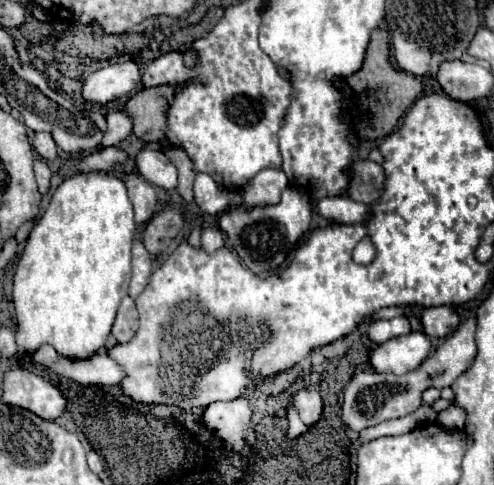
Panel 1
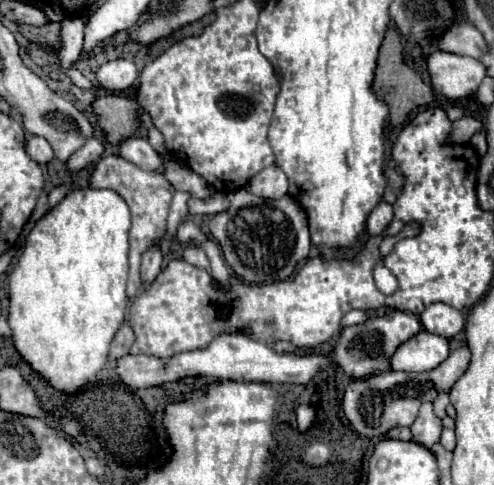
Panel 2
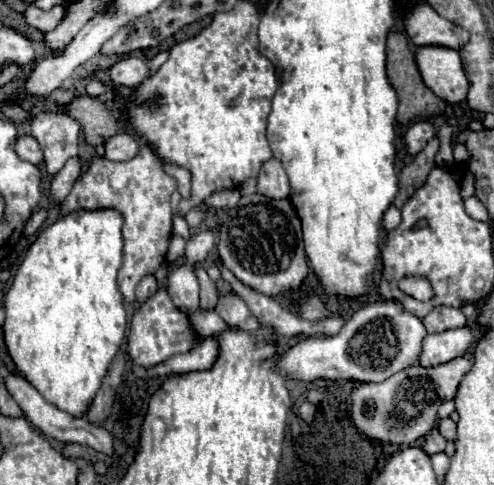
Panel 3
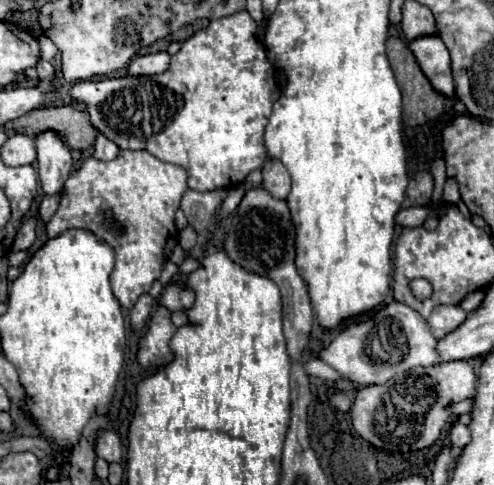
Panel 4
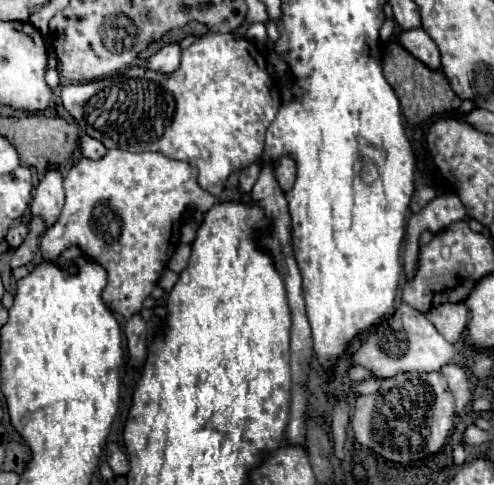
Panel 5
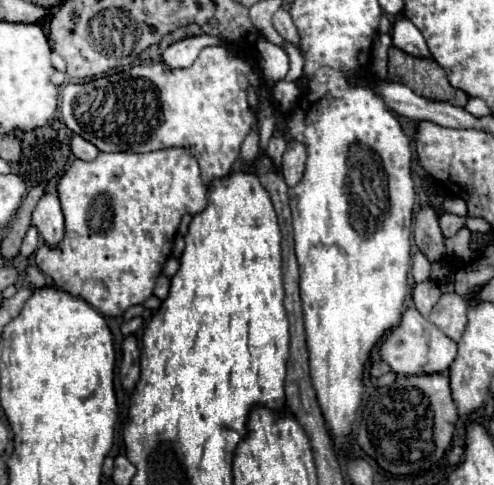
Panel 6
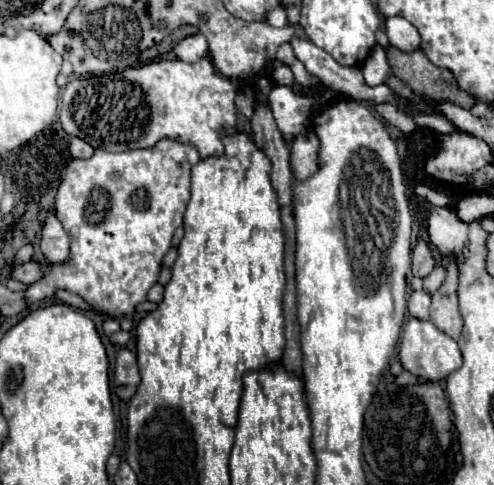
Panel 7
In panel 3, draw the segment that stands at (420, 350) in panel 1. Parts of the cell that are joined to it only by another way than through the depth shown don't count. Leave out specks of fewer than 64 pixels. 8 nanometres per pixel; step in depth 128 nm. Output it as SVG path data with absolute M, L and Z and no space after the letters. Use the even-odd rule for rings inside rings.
M456 328L438 334L426 334L422 340L422 352L418 364L424 368L432 368L462 356L476 342L476 334L472 328Z

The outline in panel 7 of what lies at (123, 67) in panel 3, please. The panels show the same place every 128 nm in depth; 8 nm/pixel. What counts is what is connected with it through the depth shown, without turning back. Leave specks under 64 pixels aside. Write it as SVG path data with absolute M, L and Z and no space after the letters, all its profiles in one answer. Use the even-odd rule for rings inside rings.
M194 34L194 36L184 38L178 46L174 46L172 52L176 54L178 60L192 64L192 62L196 62L208 54L208 42L202 34Z

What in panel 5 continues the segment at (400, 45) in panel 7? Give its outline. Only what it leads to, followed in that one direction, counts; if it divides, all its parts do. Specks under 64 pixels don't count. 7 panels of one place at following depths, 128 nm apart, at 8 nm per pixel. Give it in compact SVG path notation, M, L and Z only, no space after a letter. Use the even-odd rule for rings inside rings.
M422 28L402 32L400 44L420 62L424 62L428 68L434 68L434 70L440 68L440 50L436 42Z

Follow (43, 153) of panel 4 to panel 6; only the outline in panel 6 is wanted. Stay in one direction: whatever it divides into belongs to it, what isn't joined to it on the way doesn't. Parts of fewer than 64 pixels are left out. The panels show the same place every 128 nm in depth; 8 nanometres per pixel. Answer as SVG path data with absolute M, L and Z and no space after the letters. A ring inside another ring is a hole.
M44 194L34 212L32 212L32 224L38 228L38 232L42 234L42 238L56 246L62 236L64 236L64 216L62 216L62 208L60 208L60 200L58 194Z

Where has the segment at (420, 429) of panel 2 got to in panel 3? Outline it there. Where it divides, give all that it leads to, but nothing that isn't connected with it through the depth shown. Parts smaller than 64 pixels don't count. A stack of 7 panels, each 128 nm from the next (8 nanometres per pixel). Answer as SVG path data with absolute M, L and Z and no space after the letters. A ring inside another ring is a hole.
M438 424L432 426L432 430L422 438L420 444L424 444L424 452L426 452L426 454L436 454L436 452L442 452L442 450L444 450L446 440L444 440L444 436L438 432Z

